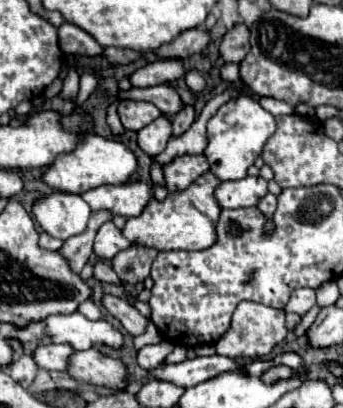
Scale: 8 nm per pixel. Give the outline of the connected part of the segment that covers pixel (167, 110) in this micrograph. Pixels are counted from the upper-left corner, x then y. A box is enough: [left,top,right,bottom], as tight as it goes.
[117,85,185,115]

